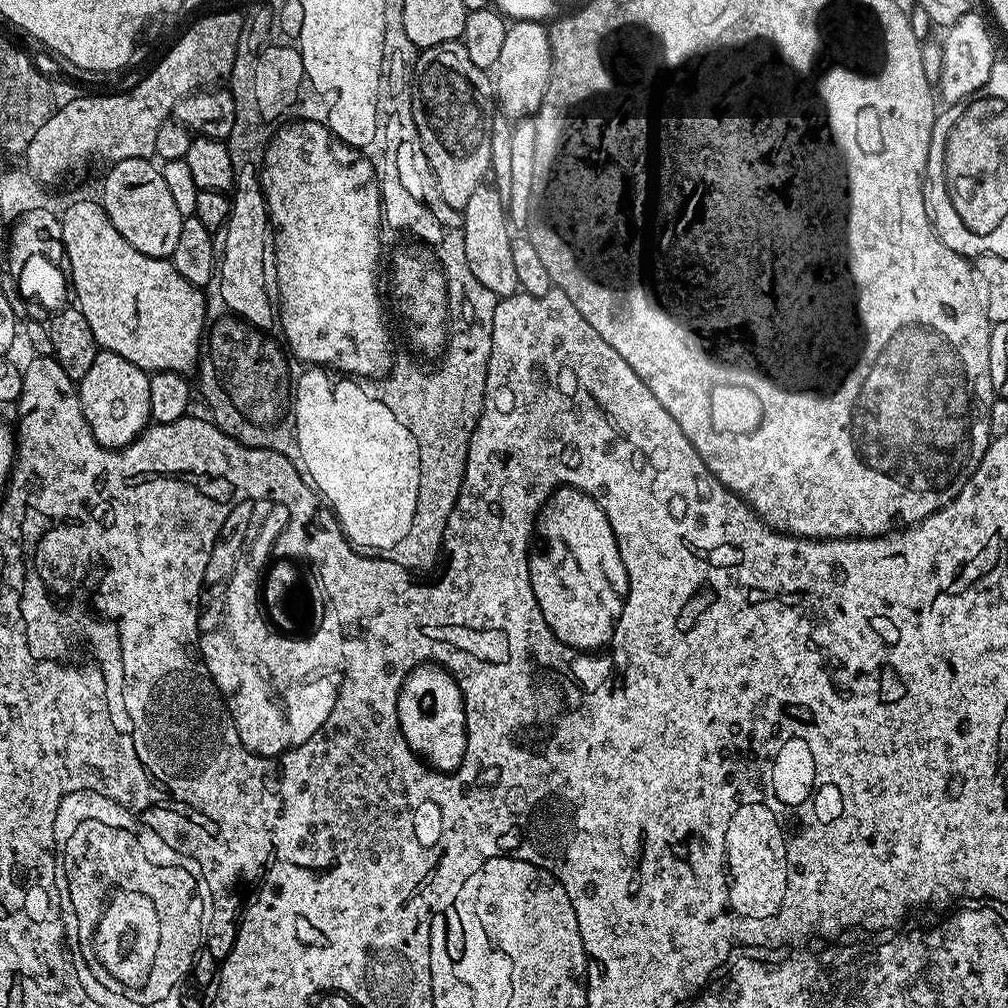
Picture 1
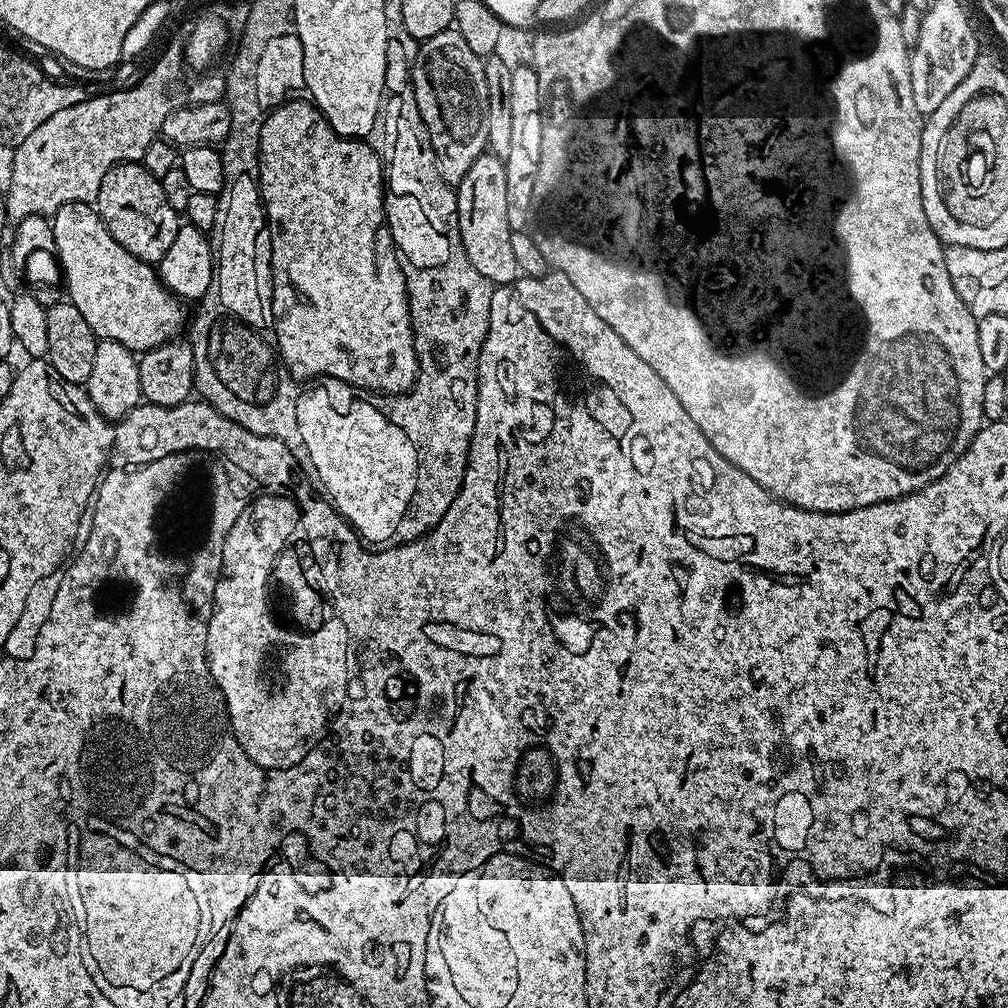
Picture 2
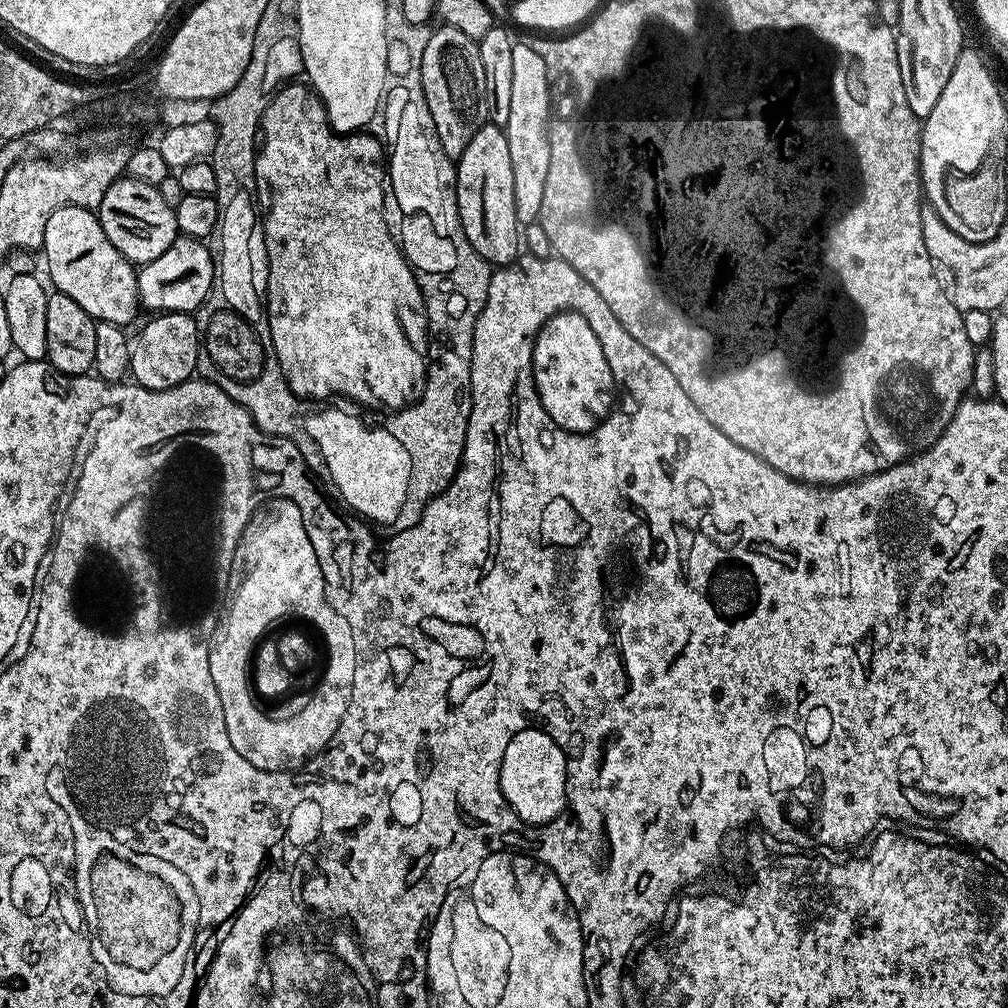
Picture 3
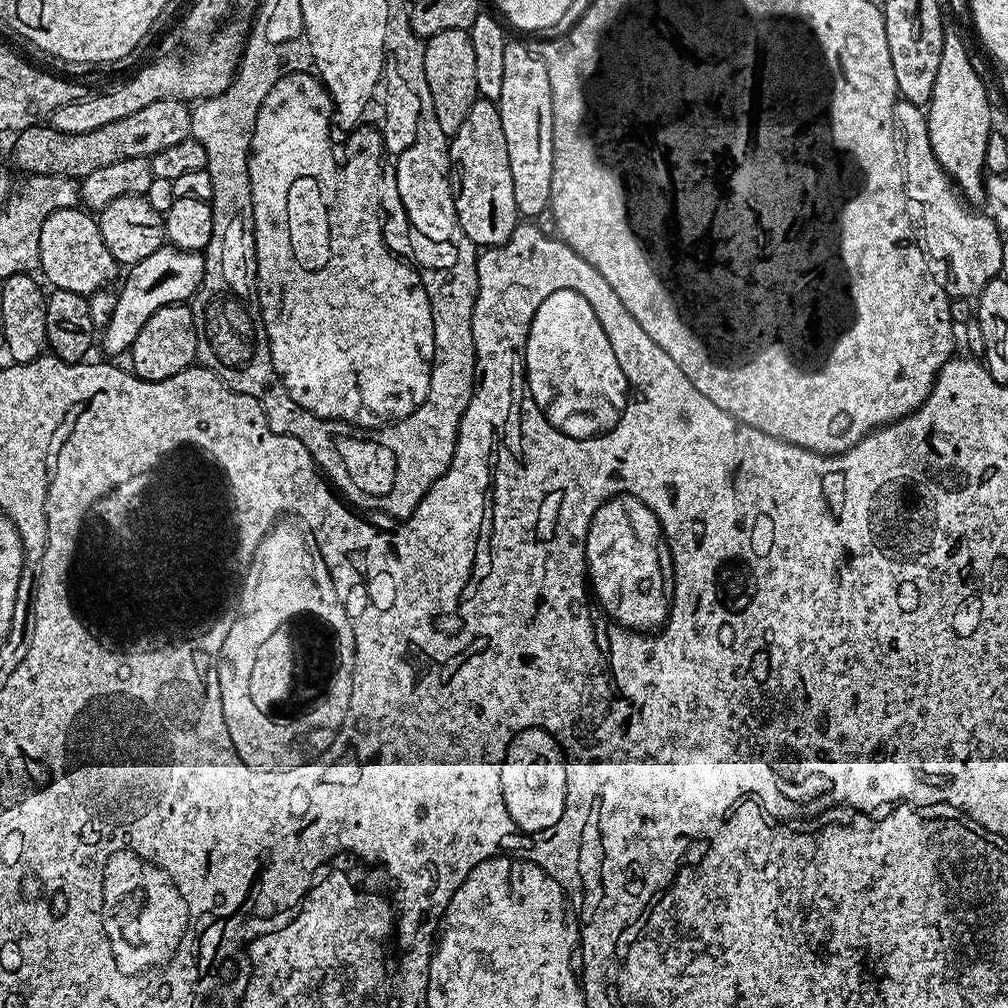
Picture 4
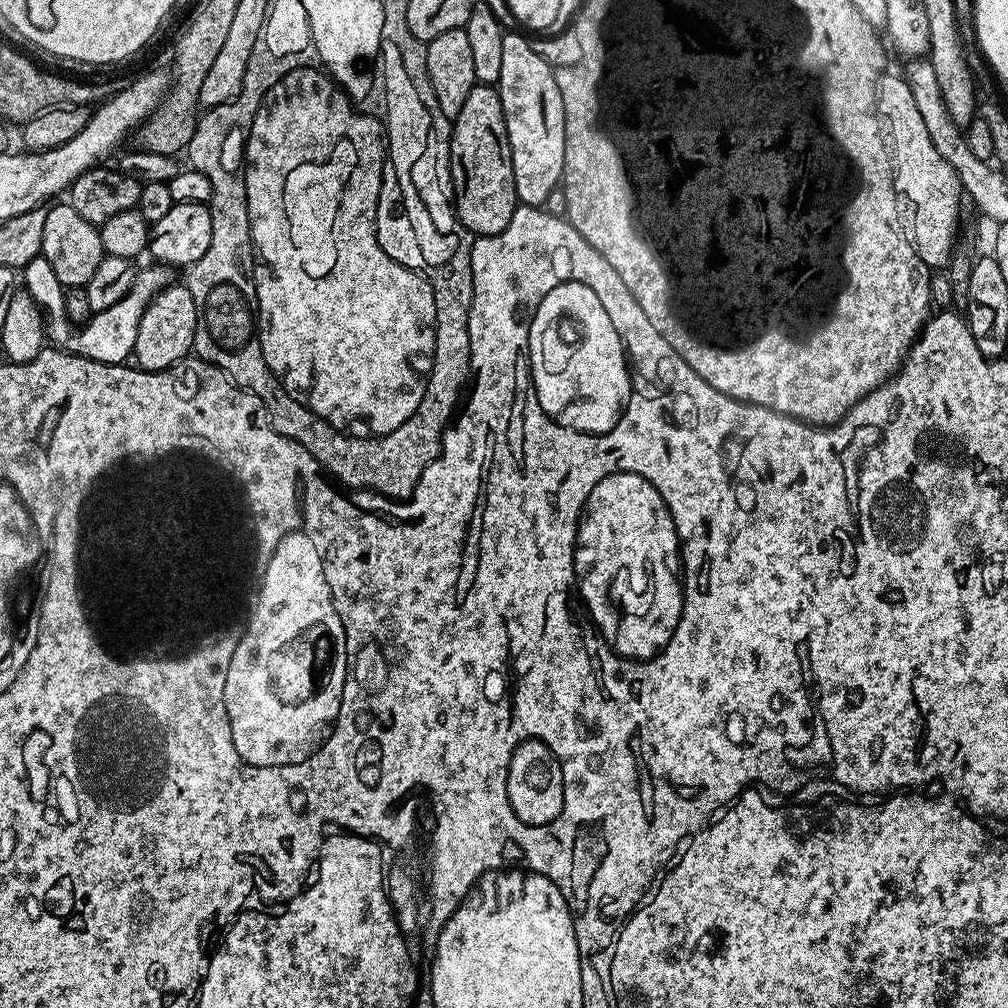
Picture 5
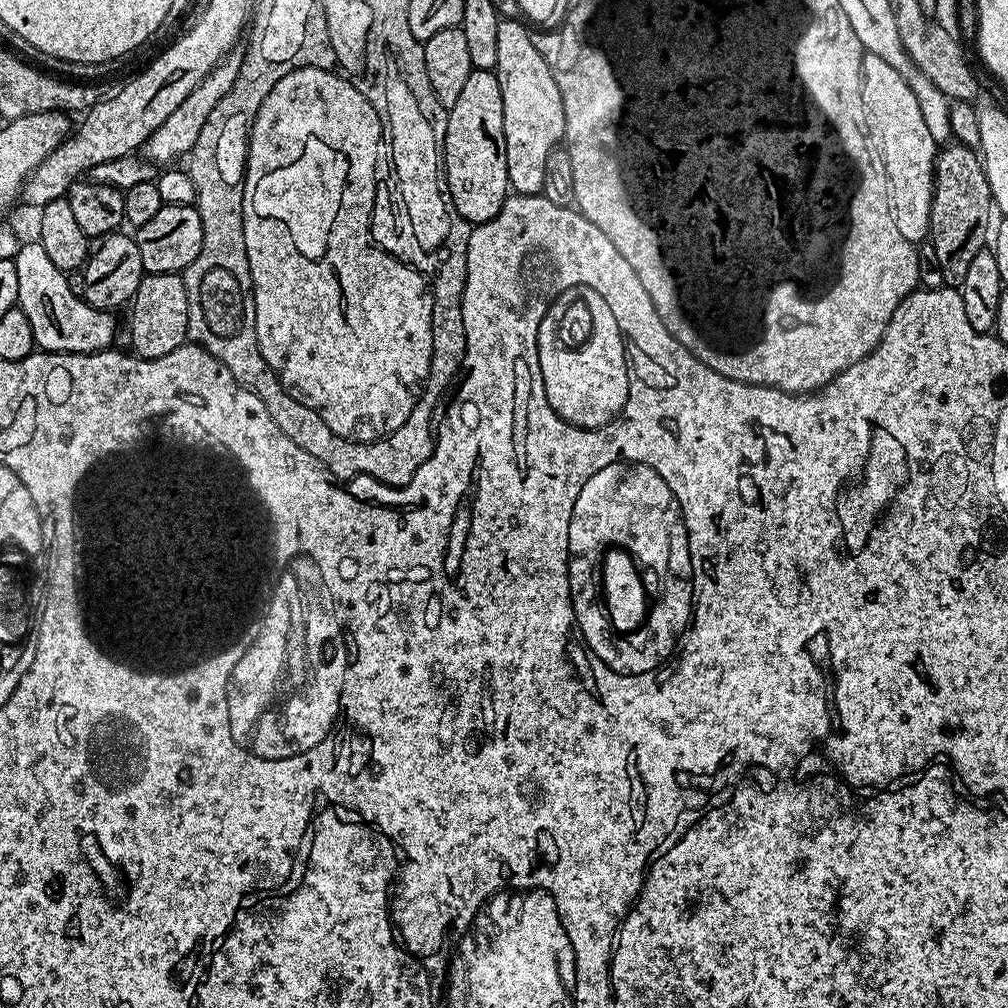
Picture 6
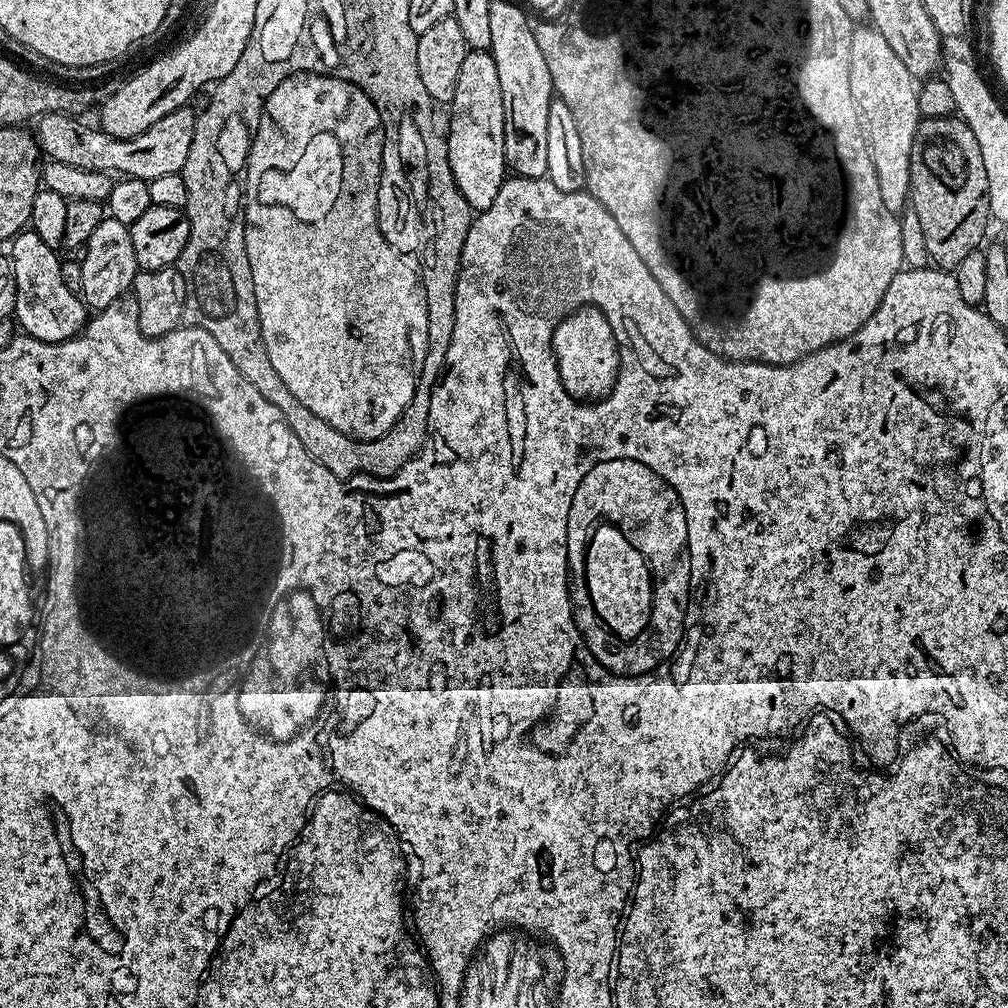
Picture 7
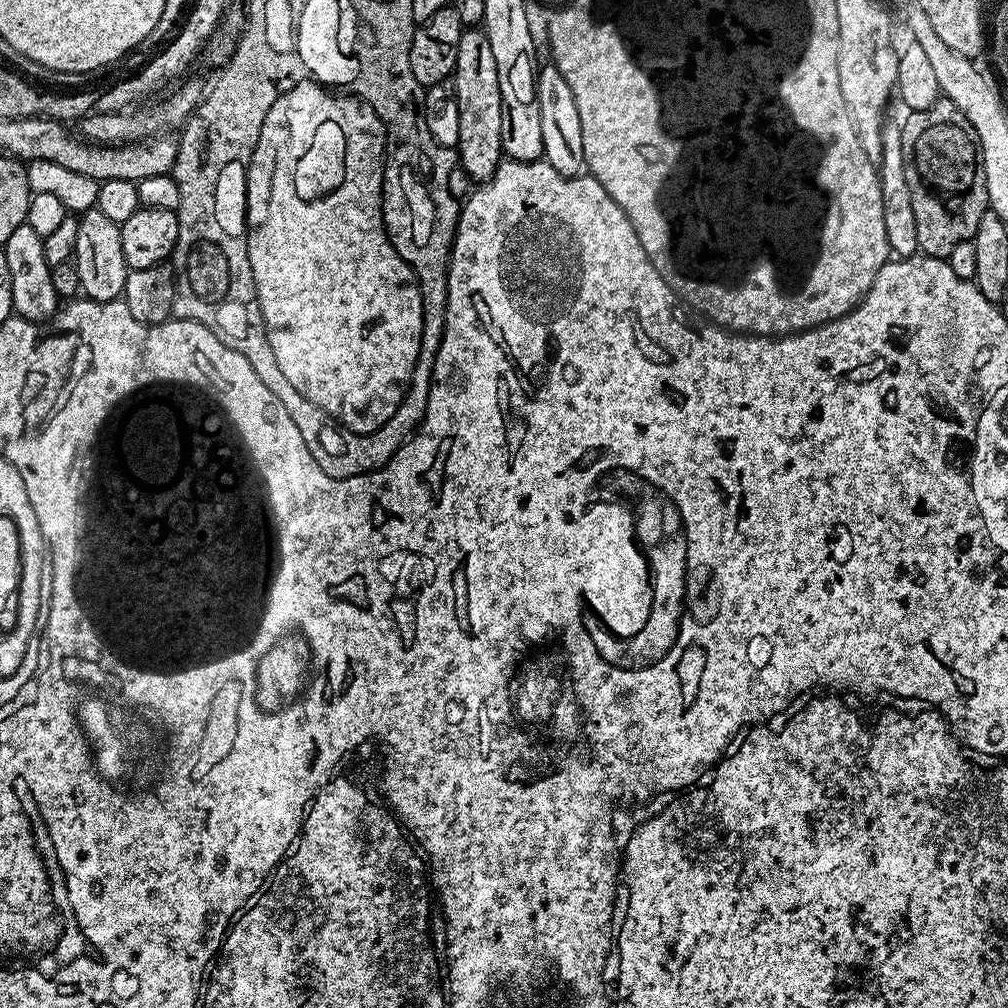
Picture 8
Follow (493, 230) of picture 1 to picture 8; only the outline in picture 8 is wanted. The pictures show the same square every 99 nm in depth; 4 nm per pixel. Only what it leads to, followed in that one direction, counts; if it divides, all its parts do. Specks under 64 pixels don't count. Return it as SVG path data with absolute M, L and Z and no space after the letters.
M470 26L460 35L453 82L452 92L459 106L458 140L454 147L459 167L476 180L472 182L487 182L502 159L502 98L494 50L482 28Z

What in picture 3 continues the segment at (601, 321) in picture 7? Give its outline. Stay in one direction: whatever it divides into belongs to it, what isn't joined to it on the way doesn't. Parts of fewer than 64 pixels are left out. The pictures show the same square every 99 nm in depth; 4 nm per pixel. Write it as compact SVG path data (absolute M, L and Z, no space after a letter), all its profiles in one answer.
M552 308L552 312L548 312L548 316L544 316L544 320L540 320L540 328L536 328L536 332L532 332L532 336L528 336L528 348L524 348L523 352L528 352L528 356L524 356L523 360L528 360L528 364L524 364L523 368L528 368L528 376L523 376L523 380L532 380L532 396L536 396L536 404L540 404L540 412L544 412L544 416L548 416L548 424L552 424L552 429L556 432L564 432L564 436L573 436L574 421L578 419L577 427L579 429L601 428L603 424L608 424L608 420L616 420L616 416L620 416L620 412L628 412L636 405L636 400L632 400L632 388L628 388L628 384L624 384L624 376L616 376L616 368L612 368L612 356L608 356L608 344L604 344L604 340L600 340L600 332L596 332L596 324L592 324L592 320L588 320L588 312L580 312L580 308Z

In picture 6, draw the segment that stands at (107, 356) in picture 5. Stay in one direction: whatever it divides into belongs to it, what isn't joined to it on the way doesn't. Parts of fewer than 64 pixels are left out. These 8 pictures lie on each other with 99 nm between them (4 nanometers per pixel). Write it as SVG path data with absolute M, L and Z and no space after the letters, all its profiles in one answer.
M38 242L21 243L14 257L18 270L18 298L16 303L30 320L35 347L46 352L103 352L113 347L112 339L116 336L116 320L111 311L96 309L87 303L83 296L70 294L67 275L46 254L46 250Z

